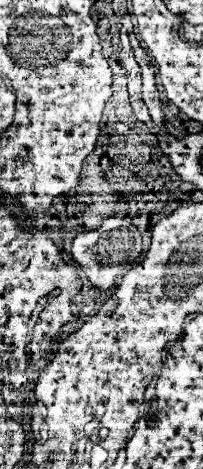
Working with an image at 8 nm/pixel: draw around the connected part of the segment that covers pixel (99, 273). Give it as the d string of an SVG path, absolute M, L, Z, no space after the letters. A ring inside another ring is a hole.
M107 217L103 219L101 227L93 231L77 233L71 245L73 259L83 267L83 271L93 281L93 285L99 287L101 291L109 291L117 283L119 275L127 269L127 265L137 261L141 251L143 251L141 233L129 221L119 219L119 217Z

